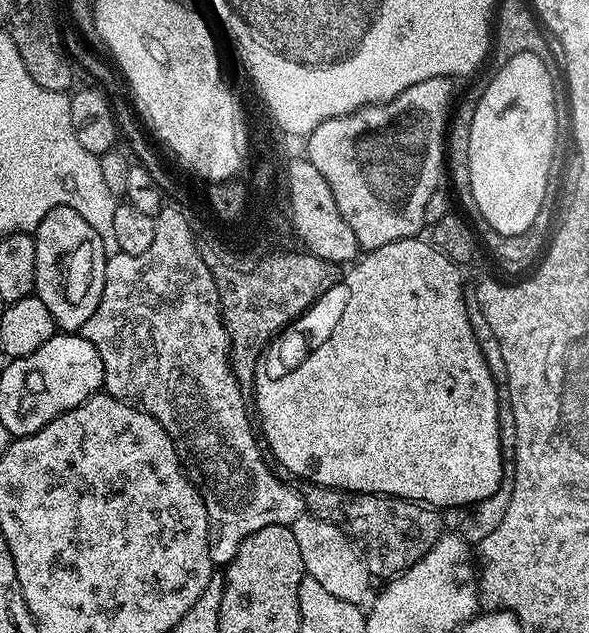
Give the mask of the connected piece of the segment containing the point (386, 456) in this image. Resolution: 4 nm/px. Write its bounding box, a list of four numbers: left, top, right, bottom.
[252,238,504,510]

